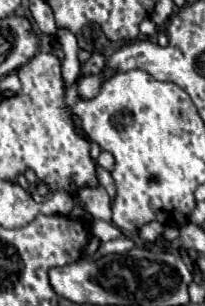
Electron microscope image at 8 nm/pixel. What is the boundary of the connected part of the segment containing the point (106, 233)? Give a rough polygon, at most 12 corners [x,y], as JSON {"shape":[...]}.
{"shape":[[94,221],[92,233],[100,241],[110,241],[122,231],[106,221]]}

